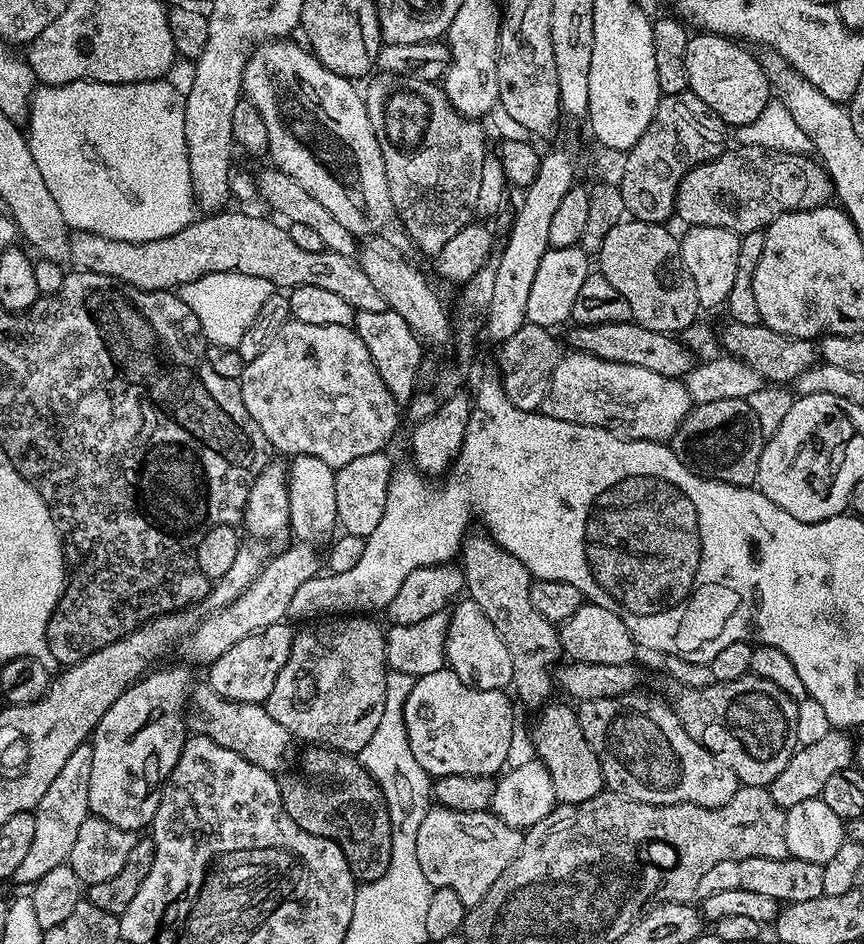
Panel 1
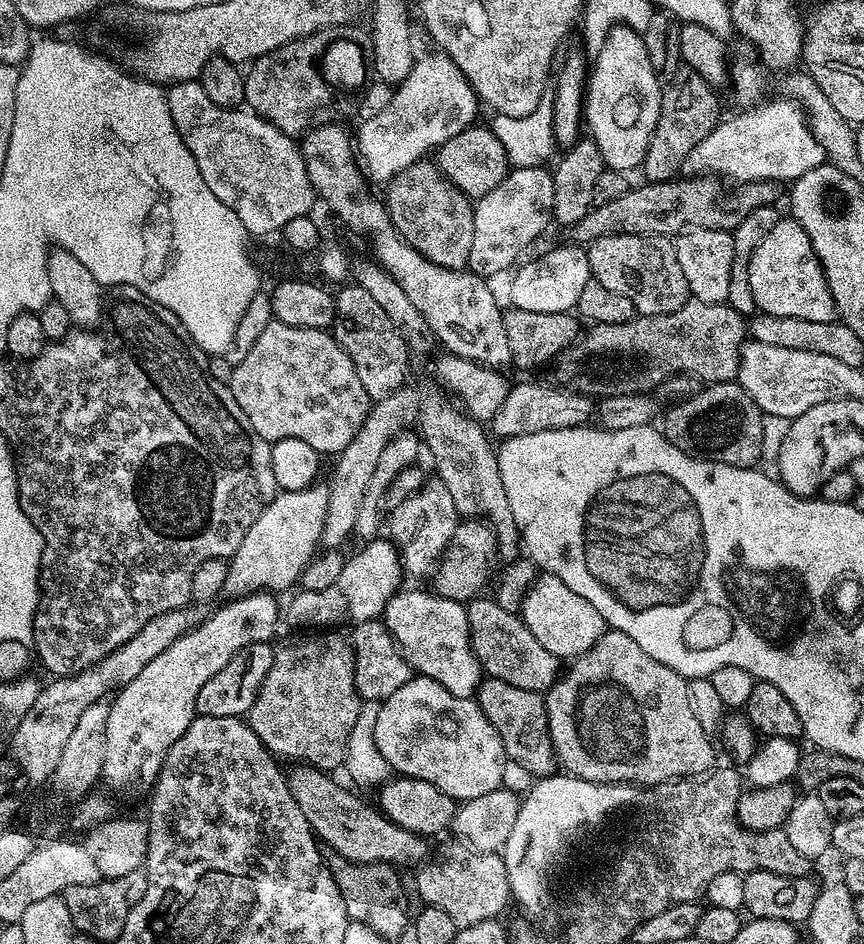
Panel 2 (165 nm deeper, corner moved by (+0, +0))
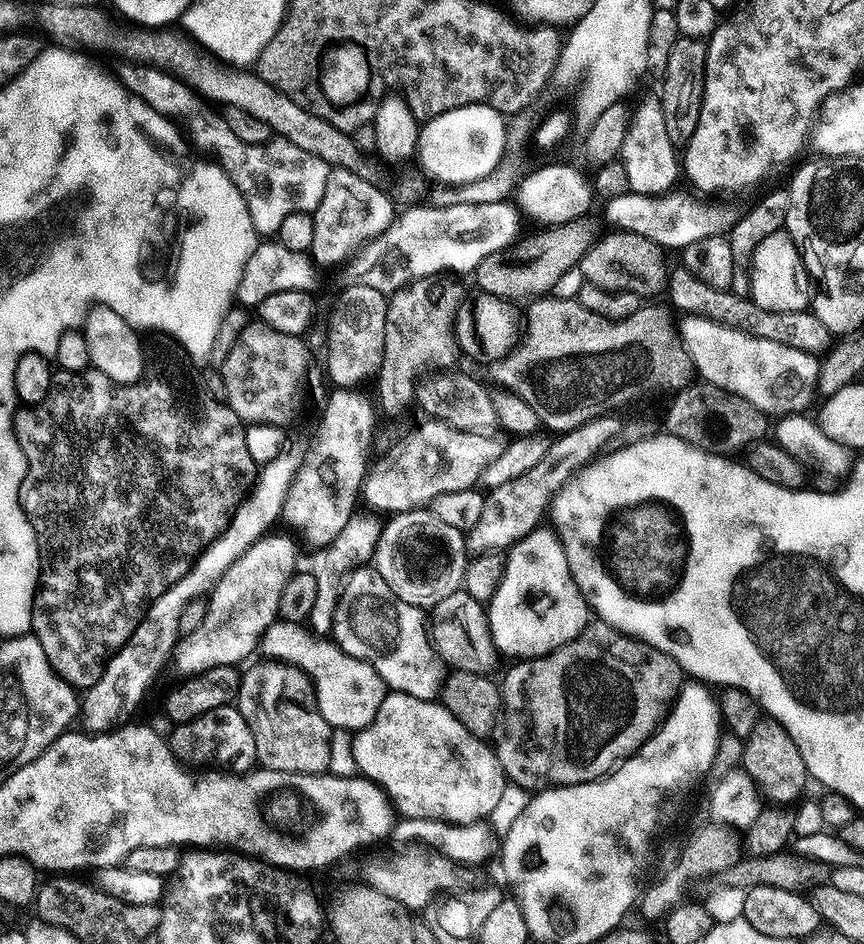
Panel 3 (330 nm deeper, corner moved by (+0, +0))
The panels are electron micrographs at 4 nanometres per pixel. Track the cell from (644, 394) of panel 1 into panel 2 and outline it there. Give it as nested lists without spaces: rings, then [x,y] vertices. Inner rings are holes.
[[[513,383],[509,387],[506,402],[502,402],[498,414],[494,414],[490,421],[491,431],[496,431],[500,438],[507,438],[518,434],[538,434],[538,430],[579,428],[587,421],[584,419],[588,415],[593,415],[594,404],[589,397],[548,384]]]

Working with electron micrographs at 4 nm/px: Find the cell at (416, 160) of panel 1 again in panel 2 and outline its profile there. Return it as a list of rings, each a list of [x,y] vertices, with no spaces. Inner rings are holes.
[[[417,162],[393,176],[387,185],[386,207],[392,225],[418,254],[455,272],[467,269],[470,246],[474,243],[473,201],[443,175],[435,163]]]

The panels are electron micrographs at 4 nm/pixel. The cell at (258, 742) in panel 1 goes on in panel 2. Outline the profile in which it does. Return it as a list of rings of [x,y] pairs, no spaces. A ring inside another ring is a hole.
[[[293,768],[296,769],[287,773],[286,779],[290,794],[294,794],[294,802],[298,802],[298,810],[302,810],[317,837],[327,847],[338,850],[342,858],[359,864],[391,864],[400,870],[419,866],[429,859],[429,841],[425,837],[398,826],[379,807],[372,805],[371,808],[362,797],[351,792],[351,787],[343,788],[338,781],[328,777],[331,775],[327,771],[318,768]]]

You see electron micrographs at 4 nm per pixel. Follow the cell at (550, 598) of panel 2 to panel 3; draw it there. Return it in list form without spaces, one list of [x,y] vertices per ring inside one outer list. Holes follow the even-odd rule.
[[[541,526],[535,528],[530,534],[526,534],[518,543],[513,544],[511,548],[507,549],[502,582],[498,586],[498,590],[493,594],[492,599],[487,601],[486,611],[488,614],[488,625],[490,626],[490,632],[492,634],[492,641],[497,651],[503,657],[506,655],[514,656],[512,658],[519,658],[520,660],[533,660],[536,656],[545,656],[554,650],[558,650],[562,646],[566,646],[566,642],[578,638],[578,634],[584,632],[584,627],[590,622],[588,600],[580,593],[580,587],[574,582],[574,578],[570,574],[570,562],[566,562],[566,554],[564,553],[564,547],[560,544],[560,537],[556,535],[551,527]]]

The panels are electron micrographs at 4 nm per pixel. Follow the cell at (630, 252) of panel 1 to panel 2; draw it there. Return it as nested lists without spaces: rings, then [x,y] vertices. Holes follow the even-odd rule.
[[[607,236],[592,241],[586,251],[592,279],[602,282],[606,290],[614,290],[614,294],[630,298],[639,315],[670,314],[690,298],[682,266],[678,266],[676,245],[667,236]]]

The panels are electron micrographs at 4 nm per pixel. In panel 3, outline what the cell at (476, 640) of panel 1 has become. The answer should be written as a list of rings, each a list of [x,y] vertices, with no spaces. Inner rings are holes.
[[[360,567],[347,577],[330,636],[344,652],[359,660],[369,660],[391,691],[414,694],[414,698],[423,700],[439,697],[446,665],[432,645],[425,613],[410,606],[410,602],[402,602],[375,567]]]

